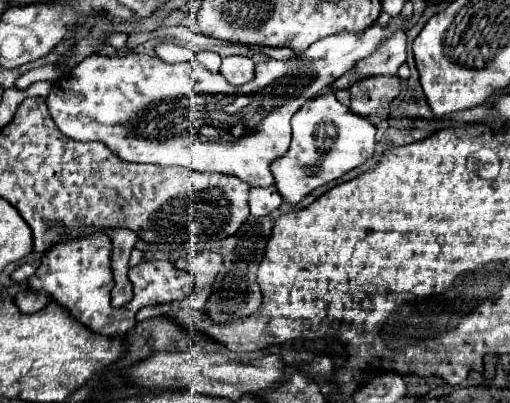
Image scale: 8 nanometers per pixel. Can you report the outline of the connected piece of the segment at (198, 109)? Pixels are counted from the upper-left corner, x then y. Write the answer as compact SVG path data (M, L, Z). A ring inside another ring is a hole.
M396 16L390 20L388 28L380 28L378 24L374 24L356 34L340 32L314 42L306 52L296 54L290 60L278 62L268 58L266 62L256 64L254 80L240 88L228 84L220 74L210 72L196 60L190 60L184 64L166 64L156 56L148 56L148 54L126 54L118 58L92 54L84 58L80 64L76 64L66 78L54 82L54 88L46 96L46 104L56 126L68 138L80 140L80 142L98 140L126 162L156 164L156 166L186 166L200 172L230 174L248 182L250 186L272 186L274 178L270 172L270 164L276 158L282 158L290 146L290 118L302 108L306 100L316 98L326 86L330 86L336 78L346 74L358 60L370 56L372 50L376 50L376 46L380 46L388 34L392 34L394 30L404 30L406 24L408 22ZM218 94L236 96L236 98L230 98L228 106L220 106ZM212 112L222 112L218 122L220 128L216 128L218 124L214 126L210 124Z

